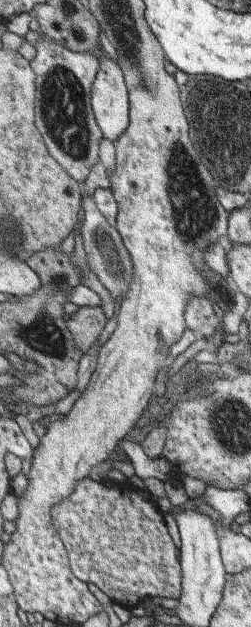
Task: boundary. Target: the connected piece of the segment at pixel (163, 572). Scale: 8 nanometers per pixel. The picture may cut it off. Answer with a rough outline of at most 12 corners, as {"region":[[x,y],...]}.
{"region":[[87,477],[54,505],[71,567],[123,607],[178,599],[155,497]]}

